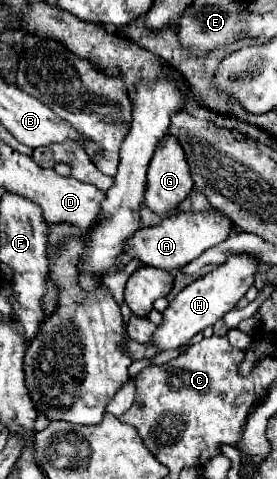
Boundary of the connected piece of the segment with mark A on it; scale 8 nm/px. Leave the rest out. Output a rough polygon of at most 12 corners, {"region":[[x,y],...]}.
{"region":[[218,211],[166,217],[140,227],[124,251],[176,271],[224,241]]}

